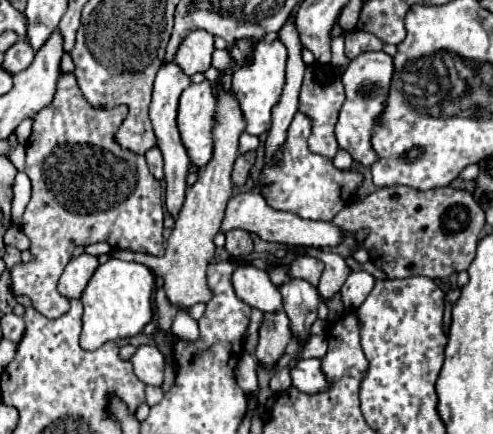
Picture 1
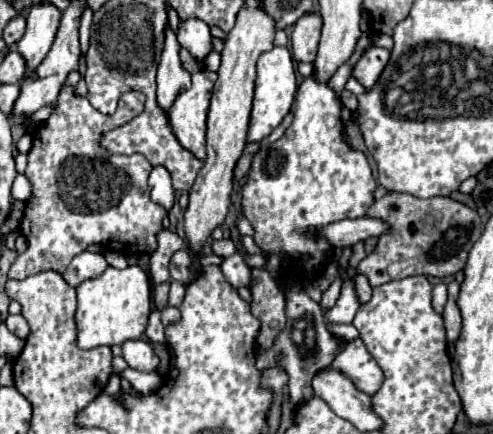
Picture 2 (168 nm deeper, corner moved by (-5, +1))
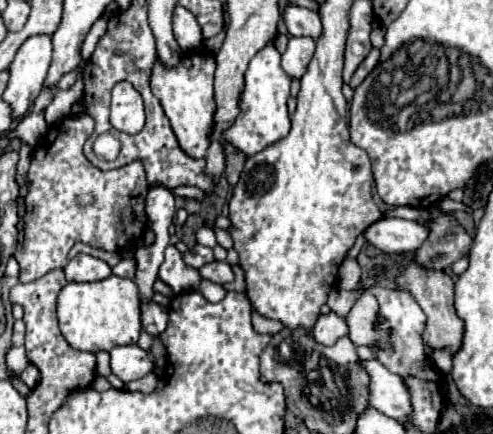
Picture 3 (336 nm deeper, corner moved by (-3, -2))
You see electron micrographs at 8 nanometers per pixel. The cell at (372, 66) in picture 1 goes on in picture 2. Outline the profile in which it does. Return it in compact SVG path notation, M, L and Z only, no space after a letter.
M370 47L354 67L356 81L360 81L366 89L370 89L378 81L384 65L388 63L388 57L390 57L388 49Z

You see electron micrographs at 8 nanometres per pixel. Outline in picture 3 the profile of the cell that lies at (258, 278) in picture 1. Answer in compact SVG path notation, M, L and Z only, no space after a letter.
M210 262L204 268L200 268L200 276L214 284L228 284L234 280L234 272L228 262Z

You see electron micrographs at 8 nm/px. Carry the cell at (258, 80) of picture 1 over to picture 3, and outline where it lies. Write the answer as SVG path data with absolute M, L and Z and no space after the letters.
M268 44L262 48L248 64L246 70L246 88L240 96L240 114L238 114L238 128L236 122L224 132L224 140L234 144L246 156L252 156L264 150L268 144L278 142L284 138L291 128L287 101L290 98L292 79L280 66L280 52Z

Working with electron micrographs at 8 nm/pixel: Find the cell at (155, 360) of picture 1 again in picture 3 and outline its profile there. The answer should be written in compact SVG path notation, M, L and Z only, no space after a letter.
M138 344L112 348L110 350L110 366L112 366L112 372L122 382L138 380L154 370L154 362L150 360L148 352L142 350Z

